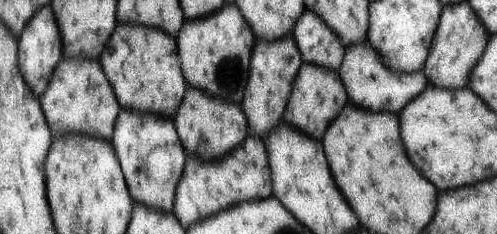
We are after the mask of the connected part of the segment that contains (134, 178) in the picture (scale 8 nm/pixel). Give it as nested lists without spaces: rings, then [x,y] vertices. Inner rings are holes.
[[[130,111],[130,114],[122,114],[120,134],[118,134],[118,120],[116,120],[112,144],[120,158],[132,198],[148,206],[170,212],[176,200],[174,192],[184,172],[187,155],[174,126],[174,120],[148,114],[148,112],[140,114],[140,112]]]

